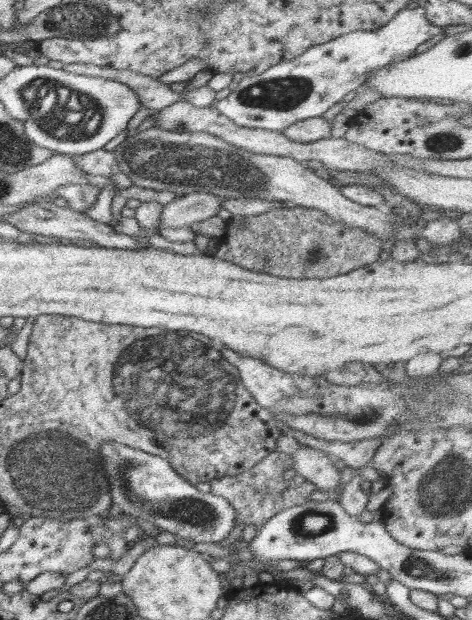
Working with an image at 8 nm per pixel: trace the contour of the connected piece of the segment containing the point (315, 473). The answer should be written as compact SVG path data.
M302 447L292 455L294 470L303 478L310 480L323 492L333 492L339 486L341 473L335 468L336 459L323 450Z

